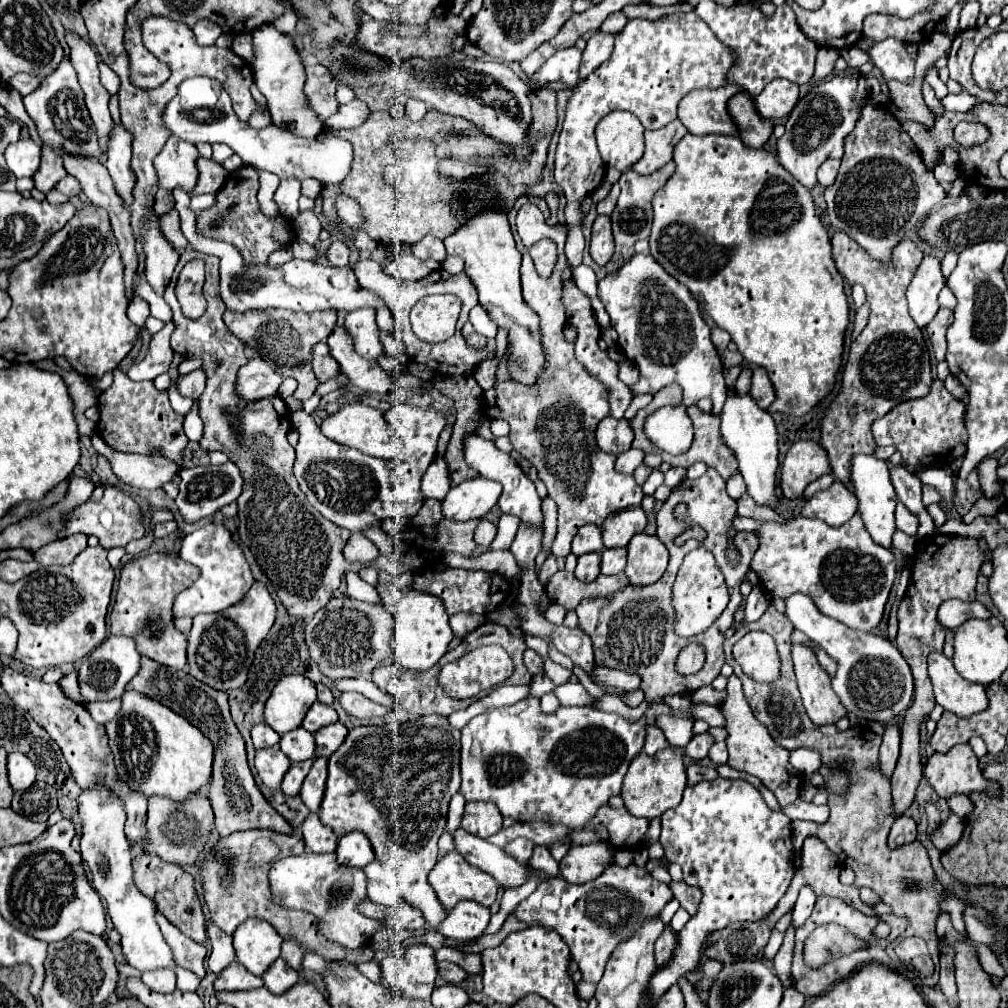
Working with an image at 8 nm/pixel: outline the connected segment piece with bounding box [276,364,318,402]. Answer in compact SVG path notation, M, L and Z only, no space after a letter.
M310 364L298 366L298 368L276 368L276 372L284 374L284 377L294 378L298 382L298 388L294 392L294 398L300 400L300 402L306 402L314 394L314 390L318 386L318 380L314 380L314 374L312 374Z

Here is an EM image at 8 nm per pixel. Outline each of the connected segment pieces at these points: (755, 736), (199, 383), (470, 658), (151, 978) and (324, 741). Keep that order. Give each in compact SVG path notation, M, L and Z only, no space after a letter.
M732 674L728 678L728 686L726 686L726 698L724 702L720 704L720 712L724 714L726 718L726 730L728 730L728 738L726 738L726 744L728 744L728 752L730 752L730 758L728 758L728 764L736 770L741 770L742 772L748 772L756 778L762 780L764 786L768 786L768 790L778 798L778 802L782 806L790 806L798 796L800 796L800 790L802 790L802 782L798 782L798 786L794 786L790 782L792 774L790 774L790 752L782 746L778 746L772 736L768 734L766 726L760 724L744 694L742 694L742 682Z
M194 370L194 372L186 374L186 376L180 376L176 380L176 388L178 388L178 392L182 396L188 396L188 398L196 400L196 398L200 398L200 394L206 388L206 376L204 376L202 370Z
M482 646L470 654L466 652L466 656L460 656L458 660L442 666L442 670L438 674L438 684L450 698L458 698L458 700L472 698L472 696L480 694L482 690L502 684L512 674L512 668L514 666L512 666L510 656L500 646Z
M154 970L154 972L144 972L142 982L150 986L154 992L174 992L176 990L176 976L170 970Z
M334 722L326 728L320 728L314 738L316 738L316 756L330 756L334 752L334 748L338 748L338 744L342 744L342 740L346 738L348 728L340 722Z

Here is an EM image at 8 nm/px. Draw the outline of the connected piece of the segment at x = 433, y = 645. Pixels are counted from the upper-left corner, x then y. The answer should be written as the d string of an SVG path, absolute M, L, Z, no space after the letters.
M410 570L398 578L402 598L394 610L394 634L390 648L394 654L394 662L398 662L400 666L410 670L426 670L444 656L450 640L454 638L454 632L448 626L448 614L442 600L430 596L428 592L414 592L414 588L410 588L412 582L413 574Z

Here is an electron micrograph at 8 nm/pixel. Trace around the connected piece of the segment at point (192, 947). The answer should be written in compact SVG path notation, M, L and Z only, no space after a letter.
M156 912L156 922L162 930L164 940L174 952L174 960L178 966L192 970L198 978L204 978L204 956L206 956L206 946L196 944L188 936L184 936L176 926L172 926L160 912Z

